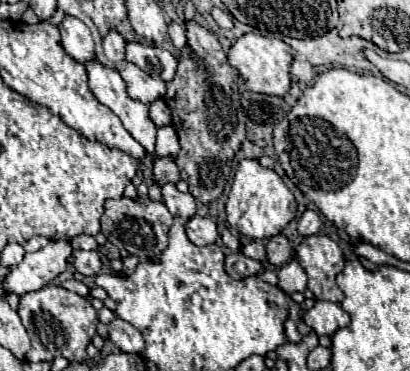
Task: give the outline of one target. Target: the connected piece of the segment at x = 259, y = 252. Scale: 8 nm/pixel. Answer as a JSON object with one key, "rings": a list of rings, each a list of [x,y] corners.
{"rings":[[[249,240],[241,246],[241,252],[249,258],[255,258],[255,260],[261,260],[265,262],[265,244],[263,240]]]}

